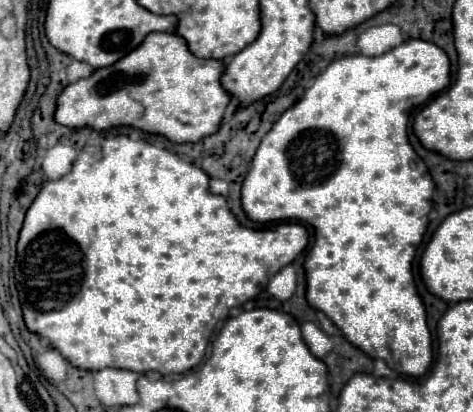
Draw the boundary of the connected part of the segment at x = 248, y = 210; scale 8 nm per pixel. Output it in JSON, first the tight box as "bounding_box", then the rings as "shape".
{"bounding_box":[241,39,449,377],"shape":[[[409,39],[401,43],[399,47],[379,55],[379,57],[367,57],[367,55],[347,55],[337,61],[333,61],[317,79],[315,83],[305,91],[305,95],[289,107],[279,121],[271,127],[271,131],[263,137],[253,161],[251,169],[243,181],[241,187],[241,207],[245,215],[255,223],[271,223],[271,221],[301,221],[309,223],[315,229],[315,243],[313,251],[305,257],[305,275],[307,275],[307,303],[313,309],[323,311],[345,335],[345,339],[367,353],[373,359],[383,359],[389,369],[397,371],[399,375],[407,377],[421,377],[425,375],[433,353],[431,353],[431,333],[427,329],[425,321],[425,307],[421,303],[421,297],[417,295],[413,273],[411,273],[411,261],[415,257],[415,249],[421,243],[425,229],[427,229],[427,215],[431,211],[431,195],[433,195],[433,181],[431,175],[421,161],[421,157],[411,149],[407,141],[407,123],[413,109],[423,105],[429,97],[443,91],[449,85],[449,59],[443,49],[439,49],[433,43],[421,41],[421,39]]]}

